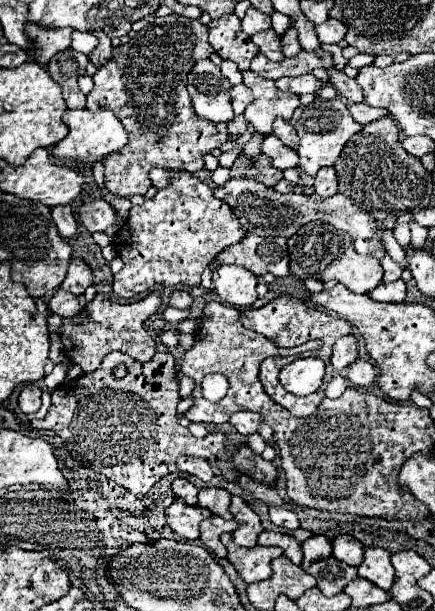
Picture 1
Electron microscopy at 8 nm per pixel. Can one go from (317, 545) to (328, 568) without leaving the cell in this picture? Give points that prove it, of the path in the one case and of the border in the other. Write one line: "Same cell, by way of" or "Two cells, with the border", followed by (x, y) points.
Two cells, with the border (306, 571), (314, 562), (319, 562), (320, 560), (324, 560), (324, 558), (329, 558), (332, 555)

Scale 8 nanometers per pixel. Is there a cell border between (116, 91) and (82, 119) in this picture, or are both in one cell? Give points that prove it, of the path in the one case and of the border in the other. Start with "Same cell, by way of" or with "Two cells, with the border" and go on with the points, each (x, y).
Two cells, with the border (85, 107), (91, 111), (106, 109), (113, 112), (113, 115), (124, 125), (124, 130), (128, 137), (127, 144), (119, 152), (114, 152), (102, 162)

